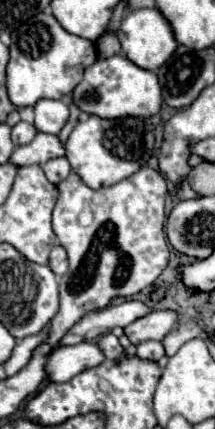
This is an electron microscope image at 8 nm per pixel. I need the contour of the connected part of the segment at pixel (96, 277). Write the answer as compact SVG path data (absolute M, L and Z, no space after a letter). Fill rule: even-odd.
M144 167L136 171L136 175L102 189L90 189L76 173L70 173L68 179L58 185L58 191L60 195L54 207L52 225L60 245L68 251L70 267L60 277L60 311L50 323L52 343L56 343L64 331L78 323L80 315L92 309L104 309L114 297L132 297L152 285L168 265L168 243L164 235L164 203L168 185L160 171Z

